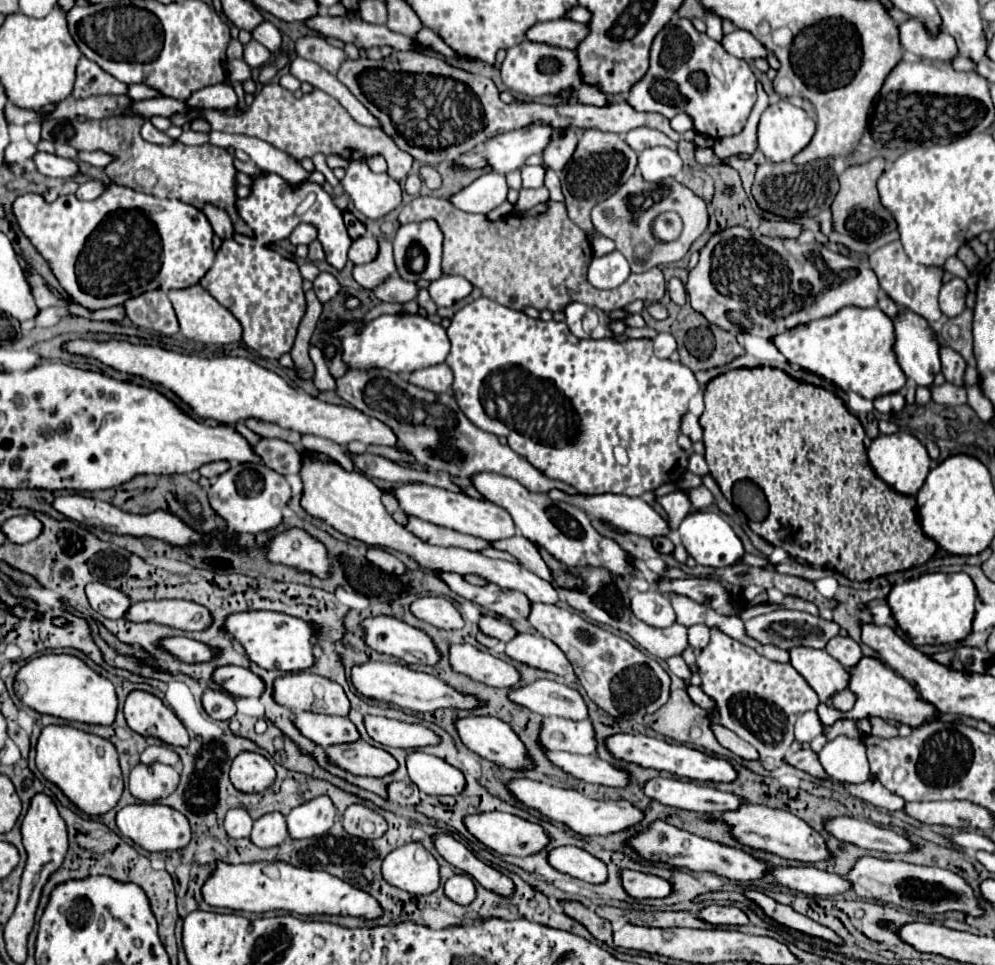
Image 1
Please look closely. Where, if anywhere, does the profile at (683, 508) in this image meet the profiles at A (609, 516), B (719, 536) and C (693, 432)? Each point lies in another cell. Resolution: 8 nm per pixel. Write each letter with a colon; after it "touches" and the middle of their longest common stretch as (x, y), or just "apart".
A: touches (667, 524)
B: touches (684, 518)
C: apart

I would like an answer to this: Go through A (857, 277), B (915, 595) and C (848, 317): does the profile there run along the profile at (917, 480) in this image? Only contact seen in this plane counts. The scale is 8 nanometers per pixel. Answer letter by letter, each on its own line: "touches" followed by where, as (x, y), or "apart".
A: apart
B: apart
C: apart

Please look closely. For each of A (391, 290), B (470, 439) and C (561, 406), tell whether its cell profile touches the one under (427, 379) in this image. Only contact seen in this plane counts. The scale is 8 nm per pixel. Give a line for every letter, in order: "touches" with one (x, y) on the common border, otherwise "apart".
A: apart
B: touches (426, 389)
C: touches (452, 375)

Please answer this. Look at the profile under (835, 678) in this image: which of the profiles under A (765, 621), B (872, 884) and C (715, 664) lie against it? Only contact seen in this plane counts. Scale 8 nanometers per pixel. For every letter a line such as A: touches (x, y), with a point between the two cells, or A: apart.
A: touches (806, 646)
B: apart
C: touches (805, 680)

